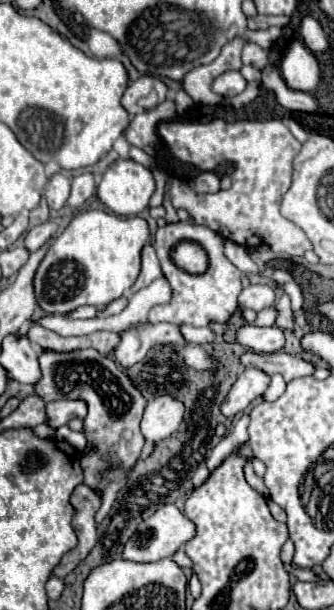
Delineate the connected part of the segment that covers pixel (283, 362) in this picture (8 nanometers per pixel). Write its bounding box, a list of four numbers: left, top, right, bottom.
[239,351,313,381]

